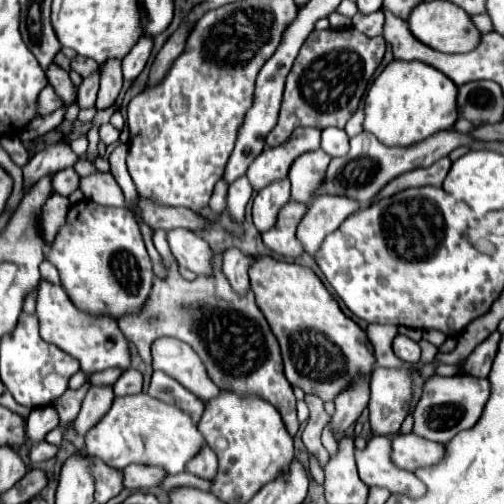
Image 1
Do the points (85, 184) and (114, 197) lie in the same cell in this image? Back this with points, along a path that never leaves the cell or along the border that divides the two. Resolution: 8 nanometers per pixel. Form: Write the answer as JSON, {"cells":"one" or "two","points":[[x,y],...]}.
{"cells":"one","points":[[100,185]]}

